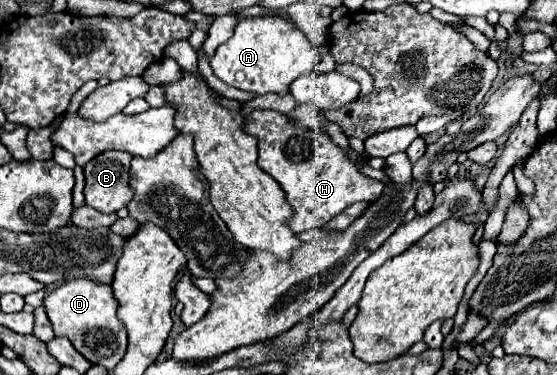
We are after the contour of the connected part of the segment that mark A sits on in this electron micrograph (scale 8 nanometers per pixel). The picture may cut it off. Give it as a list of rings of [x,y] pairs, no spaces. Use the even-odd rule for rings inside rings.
[[[259,16],[239,20],[231,40],[217,48],[211,68],[225,84],[263,96],[269,92],[287,94],[289,84],[301,74],[307,74],[307,70],[313,70],[317,62],[317,48],[291,20],[281,16]]]

